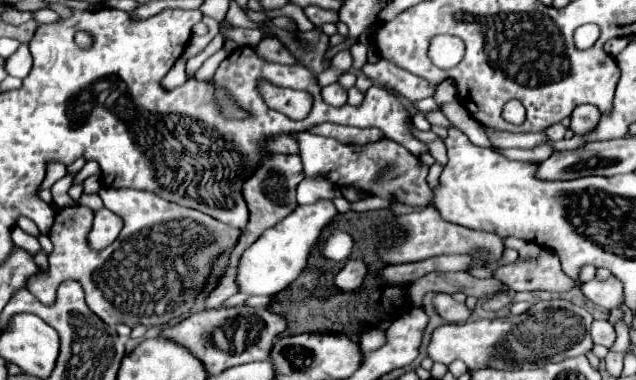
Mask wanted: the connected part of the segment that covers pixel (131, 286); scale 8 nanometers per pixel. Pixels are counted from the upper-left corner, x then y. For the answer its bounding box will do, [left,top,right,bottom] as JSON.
[29,190,241,328]

